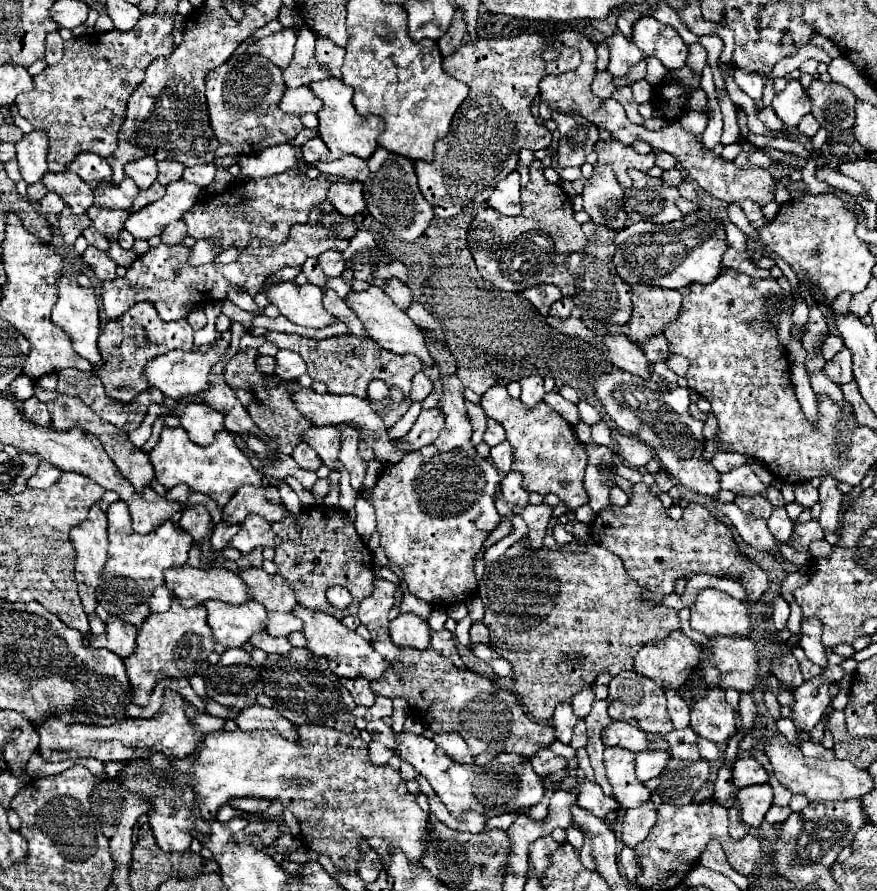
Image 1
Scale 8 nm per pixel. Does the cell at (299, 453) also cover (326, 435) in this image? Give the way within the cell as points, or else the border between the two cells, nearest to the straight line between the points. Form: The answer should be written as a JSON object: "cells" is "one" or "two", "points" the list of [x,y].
{"cells":"two","points":[[304,441],[307,444],[309,444],[309,446],[311,446],[313,450],[315,450],[316,455],[319,455],[319,458],[323,461],[324,465]]}

